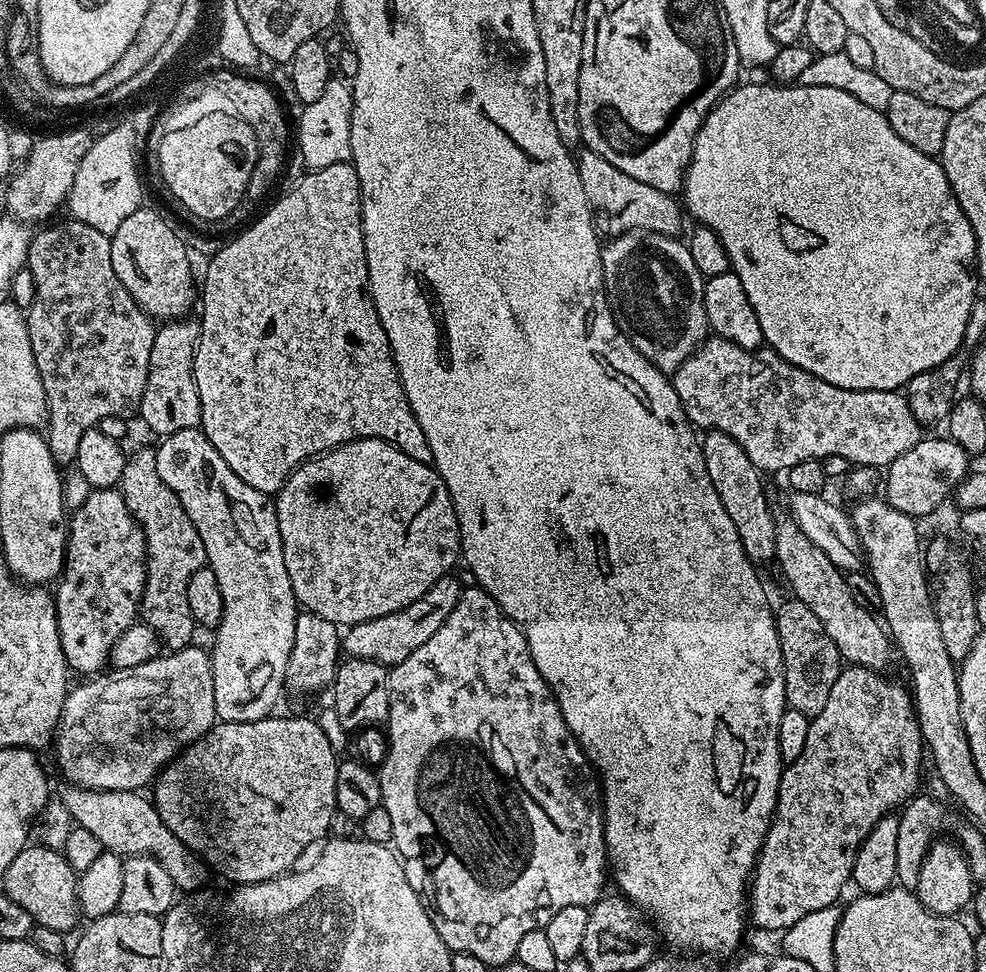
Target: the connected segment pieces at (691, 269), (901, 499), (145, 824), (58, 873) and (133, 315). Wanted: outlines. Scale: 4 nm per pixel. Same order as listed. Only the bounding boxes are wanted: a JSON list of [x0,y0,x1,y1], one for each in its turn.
[[600,232,710,374],[882,438,970,518],[58,786,210,893],[2,842,81,934],[26,218,156,468]]

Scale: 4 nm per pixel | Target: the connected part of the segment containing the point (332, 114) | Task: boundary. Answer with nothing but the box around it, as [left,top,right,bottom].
[294,78,352,169]

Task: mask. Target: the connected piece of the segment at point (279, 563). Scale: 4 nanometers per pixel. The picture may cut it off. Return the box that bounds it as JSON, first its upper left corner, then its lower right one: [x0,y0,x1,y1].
[155,428,298,724]

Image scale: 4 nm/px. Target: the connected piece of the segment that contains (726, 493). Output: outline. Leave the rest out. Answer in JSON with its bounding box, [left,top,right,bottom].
[700,430,777,566]

